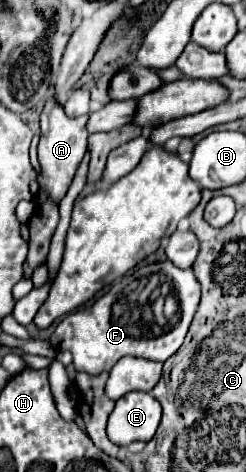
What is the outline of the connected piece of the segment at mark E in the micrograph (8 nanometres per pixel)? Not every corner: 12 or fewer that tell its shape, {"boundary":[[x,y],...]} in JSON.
{"boundary":[[148,392],[116,400],[108,438],[152,440],[162,406]]}

